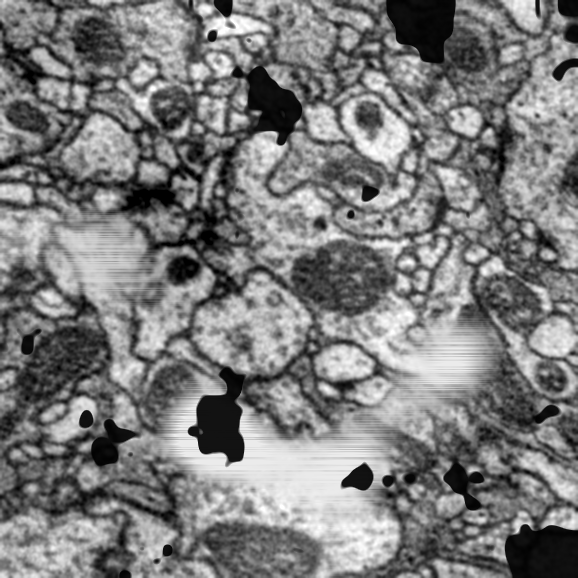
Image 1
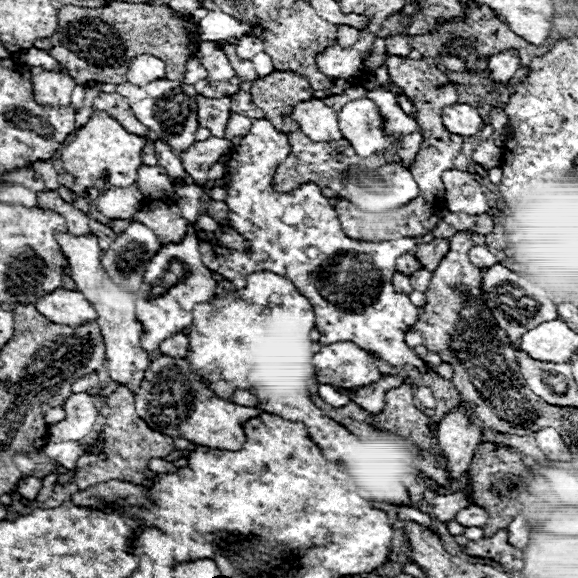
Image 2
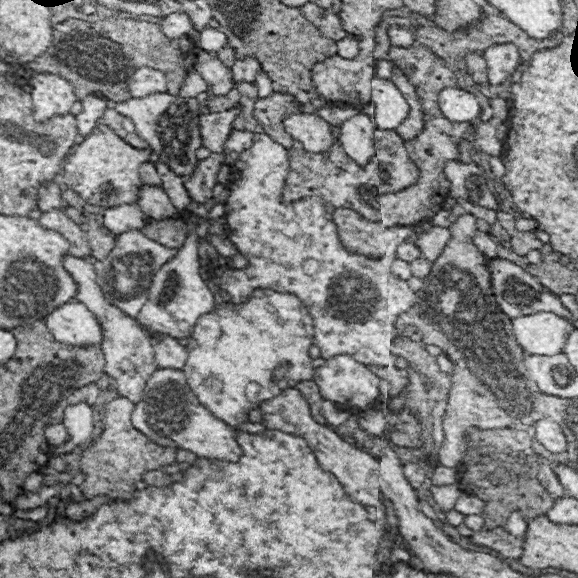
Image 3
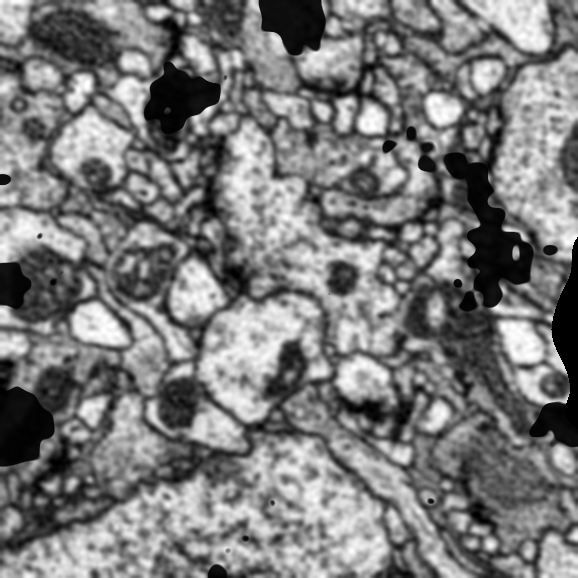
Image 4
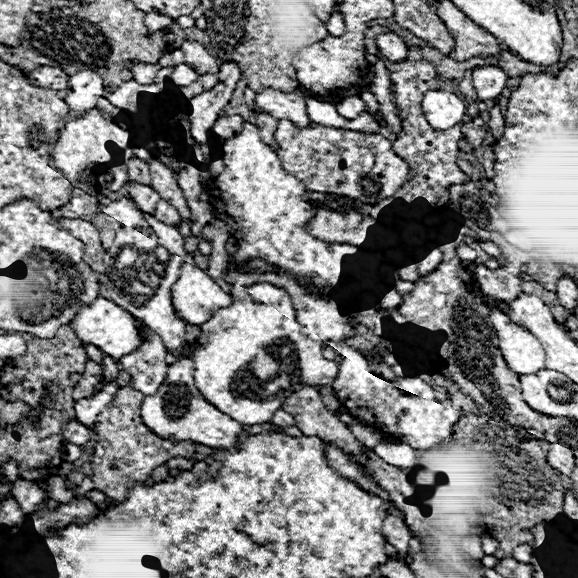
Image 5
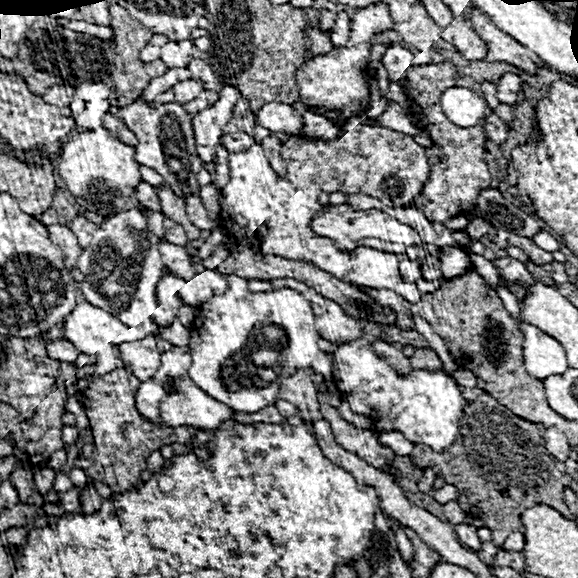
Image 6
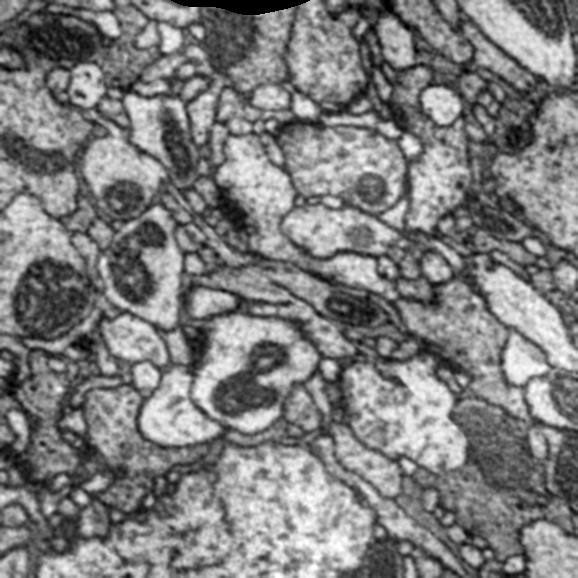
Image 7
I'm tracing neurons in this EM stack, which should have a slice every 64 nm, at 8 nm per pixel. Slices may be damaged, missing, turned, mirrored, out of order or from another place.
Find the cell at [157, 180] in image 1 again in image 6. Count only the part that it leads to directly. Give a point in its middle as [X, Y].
[156, 222]

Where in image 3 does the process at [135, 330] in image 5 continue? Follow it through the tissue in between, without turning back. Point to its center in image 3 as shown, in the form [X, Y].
[73, 324]

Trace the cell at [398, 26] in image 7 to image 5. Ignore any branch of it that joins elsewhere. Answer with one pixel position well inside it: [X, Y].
[391, 46]

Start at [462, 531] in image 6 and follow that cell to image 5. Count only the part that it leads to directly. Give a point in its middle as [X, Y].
[471, 546]

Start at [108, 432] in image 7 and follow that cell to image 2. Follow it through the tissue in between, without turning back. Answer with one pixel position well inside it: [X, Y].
[128, 442]

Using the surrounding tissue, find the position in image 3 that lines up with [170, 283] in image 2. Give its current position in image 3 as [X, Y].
[170, 296]

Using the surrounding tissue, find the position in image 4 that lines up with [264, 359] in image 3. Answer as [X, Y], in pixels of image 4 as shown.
[278, 354]

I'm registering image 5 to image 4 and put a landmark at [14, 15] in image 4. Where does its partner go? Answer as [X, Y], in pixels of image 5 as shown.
[15, 16]

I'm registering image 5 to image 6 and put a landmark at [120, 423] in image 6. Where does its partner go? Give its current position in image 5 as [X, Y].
[125, 438]

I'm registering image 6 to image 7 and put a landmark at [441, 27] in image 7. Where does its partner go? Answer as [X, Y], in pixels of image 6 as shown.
[461, 28]

